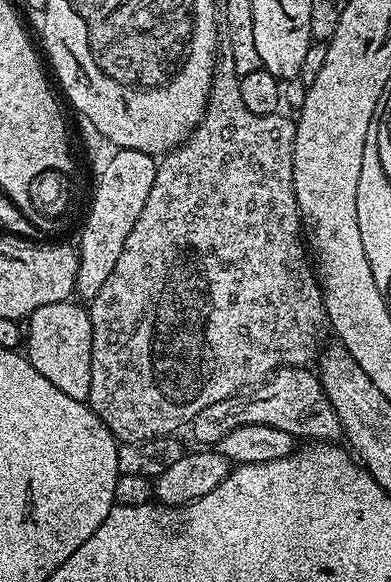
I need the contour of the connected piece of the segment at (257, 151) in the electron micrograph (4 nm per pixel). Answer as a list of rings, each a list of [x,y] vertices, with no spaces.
[[[221,33],[221,34],[220,34],[220,35],[219,35],[219,37],[217,37],[217,39],[216,39],[216,48],[217,48],[217,51],[218,51],[218,57],[217,57],[217,60],[216,60],[216,67],[215,67],[215,68],[214,68],[214,72],[213,72],[213,73],[212,73],[212,87],[211,87],[211,88],[210,88],[210,92],[209,92],[209,93],[208,93],[208,103],[207,103],[207,104],[206,104],[206,108],[205,108],[205,109],[204,109],[204,114],[203,114],[203,116],[202,116],[202,117],[200,117],[200,123],[198,123],[198,125],[197,125],[197,126],[196,126],[196,127],[194,127],[194,128],[193,128],[193,130],[192,130],[192,135],[190,135],[190,137],[188,137],[188,139],[187,139],[187,140],[185,140],[185,141],[184,141],[184,143],[182,143],[182,144],[181,144],[181,146],[176,146],[176,147],[174,147],[174,148],[173,148],[173,150],[170,150],[170,151],[168,151],[168,153],[167,153],[167,154],[165,154],[165,155],[163,155],[163,157],[161,157],[161,158],[160,158],[160,159],[159,159],[159,162],[158,162],[158,165],[157,165],[157,167],[156,167],[156,175],[155,175],[155,176],[154,176],[154,188],[150,188],[150,196],[146,196],[146,204],[145,204],[145,205],[144,205],[144,206],[143,206],[143,208],[142,208],[142,213],[141,213],[141,214],[139,214],[139,216],[138,216],[138,220],[134,220],[134,228],[130,228],[130,236],[126,236],[126,244],[125,244],[125,246],[123,246],[123,247],[122,247],[122,256],[118,256],[118,264],[114,264],[114,272],[110,272],[110,276],[106,276],[106,284],[102,284],[102,288],[98,288],[98,296],[94,296],[94,297],[93,297],[93,298],[92,298],[92,299],[91,299],[91,300],[90,300],[90,305],[89,305],[89,306],[88,306],[88,307],[87,307],[87,311],[88,311],[88,315],[89,315],[89,316],[90,316],[90,324],[91,324],[91,325],[92,325],[92,363],[91,363],[91,364],[90,364],[90,396],[89,396],[89,397],[88,397],[88,400],[87,400],[87,403],[88,403],[88,405],[89,405],[89,406],[91,406],[91,408],[92,408],[92,411],[93,411],[93,412],[94,412],[94,413],[96,413],[96,414],[97,414],[97,415],[98,415],[98,416],[99,416],[99,418],[100,418],[100,419],[101,419],[101,420],[102,420],[102,424],[106,424],[106,428],[110,428],[110,432],[111,432],[111,433],[112,433],[112,435],[113,435],[113,436],[114,436],[114,437],[116,437],[116,441],[117,441],[117,443],[120,443],[120,444],[123,444],[123,443],[125,443],[125,442],[149,442],[149,441],[150,441],[150,440],[154,440],[154,439],[155,439],[155,438],[166,438],[166,437],[169,437],[169,436],[172,436],[172,435],[175,435],[175,434],[176,434],[176,433],[177,433],[177,431],[176,431],[176,429],[178,429],[178,428],[179,428],[179,426],[184,426],[184,427],[187,427],[187,426],[188,426],[188,425],[189,425],[189,424],[191,424],[191,423],[192,423],[192,421],[193,421],[193,420],[194,420],[194,416],[198,416],[198,412],[202,412],[202,408],[206,408],[206,407],[207,407],[207,406],[209,406],[209,405],[210,405],[210,404],[218,404],[218,400],[226,400],[226,399],[227,399],[227,398],[229,398],[229,397],[230,397],[230,396],[234,396],[234,395],[235,395],[235,394],[239,394],[239,393],[241,393],[241,392],[243,392],[243,391],[245,391],[245,390],[247,390],[247,389],[249,389],[249,388],[251,388],[251,387],[253,387],[253,386],[258,386],[258,385],[260,385],[260,383],[261,383],[261,382],[263,382],[263,381],[265,381],[265,380],[267,380],[267,379],[269,379],[269,378],[271,378],[271,377],[272,377],[272,375],[273,375],[273,374],[275,374],[275,373],[276,373],[276,371],[278,371],[278,370],[282,370],[282,369],[284,369],[284,367],[286,367],[286,366],[303,366],[303,367],[307,367],[307,366],[308,366],[308,365],[309,365],[309,364],[312,364],[312,363],[315,363],[315,362],[316,362],[316,361],[317,361],[317,358],[318,358],[318,355],[319,355],[319,354],[320,354],[320,353],[321,353],[321,350],[322,350],[322,343],[323,343],[323,342],[324,342],[324,341],[325,341],[325,339],[324,339],[324,340],[323,340],[323,338],[324,338],[324,330],[325,330],[325,334],[326,334],[326,327],[327,327],[327,326],[328,326],[328,314],[327,314],[327,313],[326,313],[326,311],[325,311],[325,310],[324,310],[324,293],[323,293],[323,292],[322,292],[322,291],[321,291],[321,290],[320,290],[320,283],[319,283],[319,281],[318,281],[318,279],[317,279],[317,277],[316,277],[316,272],[315,272],[315,269],[314,269],[314,266],[313,266],[313,263],[312,263],[312,262],[311,262],[311,261],[310,261],[310,254],[309,254],[309,251],[308,251],[308,250],[307,250],[307,249],[306,249],[306,242],[305,242],[305,239],[304,239],[304,242],[303,242],[303,240],[302,240],[302,239],[300,239],[300,230],[301,230],[301,234],[302,234],[302,219],[301,219],[301,217],[300,217],[300,209],[299,209],[299,208],[298,208],[298,200],[297,200],[297,199],[296,199],[296,193],[295,193],[295,192],[294,192],[294,160],[293,160],[293,159],[292,159],[292,157],[293,157],[293,156],[294,156],[294,136],[295,136],[295,135],[296,135],[296,123],[295,123],[295,121],[293,121],[293,119],[292,119],[292,118],[291,118],[291,117],[290,117],[290,118],[289,118],[289,119],[288,119],[288,118],[287,118],[287,116],[286,116],[286,115],[284,115],[284,112],[277,112],[277,113],[274,113],[274,114],[259,114],[259,113],[258,113],[258,112],[250,112],[250,108],[246,108],[246,104],[245,104],[245,103],[244,103],[244,101],[242,101],[242,88],[241,88],[241,87],[240,87],[240,80],[241,80],[241,75],[239,75],[239,74],[237,74],[237,72],[236,72],[236,69],[235,69],[235,68],[234,68],[234,56],[233,56],[233,55],[232,55],[232,53],[231,53],[231,52],[230,52],[230,36],[226,36],[226,35],[225,35],[225,34],[223,34],[223,33]]]

